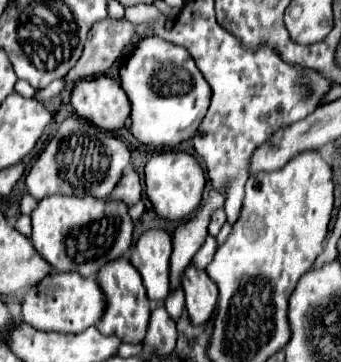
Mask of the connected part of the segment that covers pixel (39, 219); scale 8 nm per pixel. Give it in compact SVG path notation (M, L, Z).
M49 196L43 198L31 214L35 250L57 272L79 272L83 278L95 278L97 270L107 262L121 258L131 246L135 222L127 214L123 202L105 202L93 196Z

